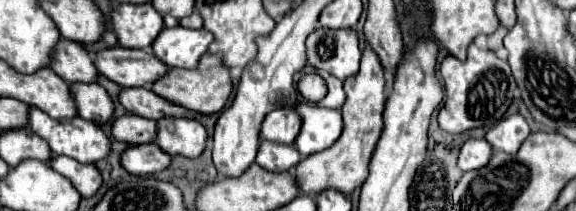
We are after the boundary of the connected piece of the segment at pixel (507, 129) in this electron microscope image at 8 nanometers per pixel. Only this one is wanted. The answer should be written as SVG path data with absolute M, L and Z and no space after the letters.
M515 113L507 119L501 119L487 135L485 139L493 145L495 151L505 151L505 153L517 153L519 145L527 139L531 133L527 121L523 115Z

